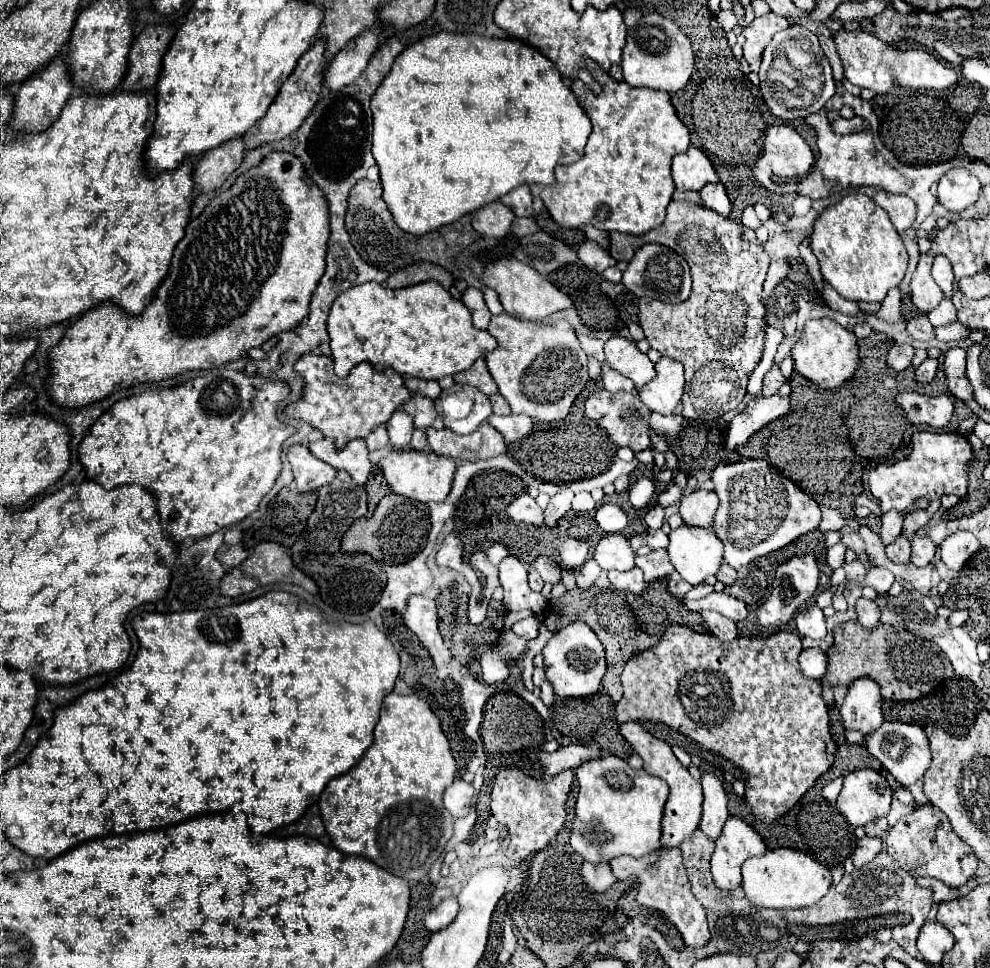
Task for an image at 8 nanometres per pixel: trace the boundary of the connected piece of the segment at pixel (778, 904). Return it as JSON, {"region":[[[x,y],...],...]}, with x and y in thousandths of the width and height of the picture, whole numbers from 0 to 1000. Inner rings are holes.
{"region":[[[785,876],[773,882],[761,884],[751,893],[751,919],[753,926],[771,938],[813,938],[823,934],[839,915],[839,901],[819,884],[799,878]]]}

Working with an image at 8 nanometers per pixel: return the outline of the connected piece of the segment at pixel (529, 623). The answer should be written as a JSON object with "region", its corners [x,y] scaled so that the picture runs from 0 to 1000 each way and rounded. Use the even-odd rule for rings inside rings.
{"region":[[[534,636],[534,638],[528,638],[528,640],[520,643],[516,651],[518,651],[522,657],[530,659],[530,661],[538,661],[538,659],[542,659],[542,655],[544,655],[544,647],[546,647],[544,638],[542,638],[542,636]]]}

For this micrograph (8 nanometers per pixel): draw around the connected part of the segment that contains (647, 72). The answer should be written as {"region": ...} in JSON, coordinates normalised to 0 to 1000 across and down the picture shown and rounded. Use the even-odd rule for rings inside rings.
{"region":[[[652,14],[639,29],[633,31],[633,45],[629,50],[629,81],[637,89],[652,89],[660,93],[684,95],[700,76],[702,58],[694,37],[688,29],[666,14]]]}

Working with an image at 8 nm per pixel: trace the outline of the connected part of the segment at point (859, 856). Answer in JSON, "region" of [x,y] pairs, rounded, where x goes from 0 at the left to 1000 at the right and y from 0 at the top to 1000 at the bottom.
{"region":[[[874,864],[872,868],[868,868],[864,880],[862,880],[862,895],[864,897],[870,897],[874,895],[876,890],[880,890],[886,882],[890,880],[890,866],[880,866],[880,864]]]}

